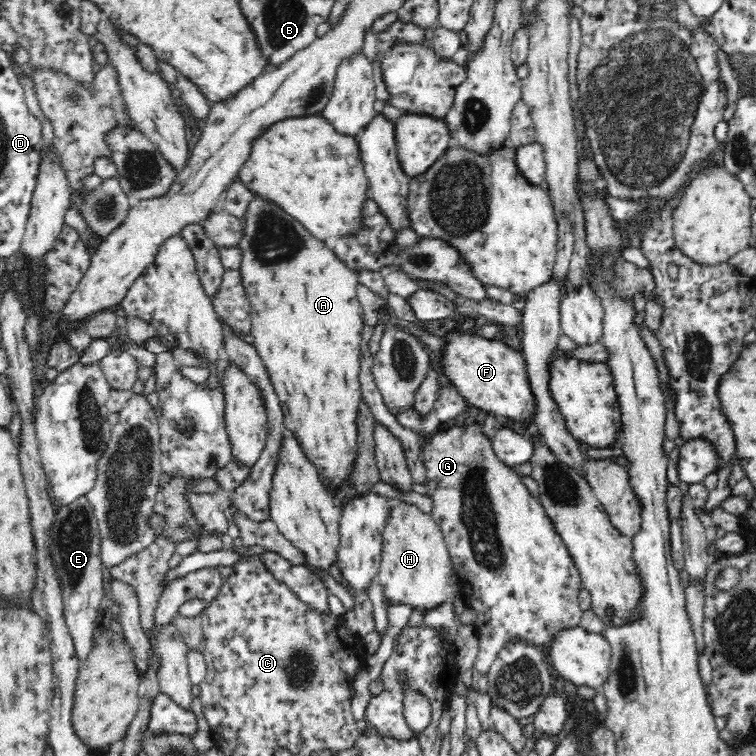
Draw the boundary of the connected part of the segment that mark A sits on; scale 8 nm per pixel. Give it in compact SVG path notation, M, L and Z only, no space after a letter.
M253 193L242 221L243 233L237 244L242 253L239 273L251 304L254 349L263 360L282 405L286 427L300 441L328 487L340 488L348 480L358 454L356 415L362 397L358 372L364 328L363 309L357 299L359 271L348 267L278 203L258 193Z

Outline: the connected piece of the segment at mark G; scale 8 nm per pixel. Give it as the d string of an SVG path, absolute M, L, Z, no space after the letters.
M460 421L441 427L421 450L426 468L426 495L432 499L431 517L440 527L444 544L459 580L459 592L468 608L477 612L475 630L479 649L472 671L487 676L500 651L510 644L548 646L556 636L580 626L583 609L579 605L582 585L567 544L539 499L534 498L514 468L500 463L480 424L464 426Z

